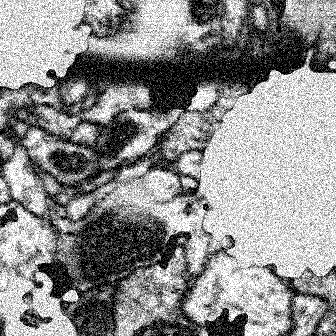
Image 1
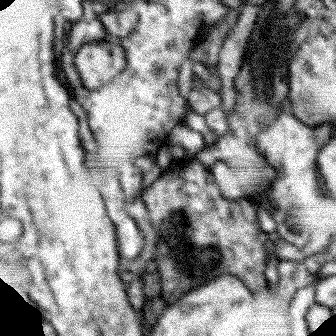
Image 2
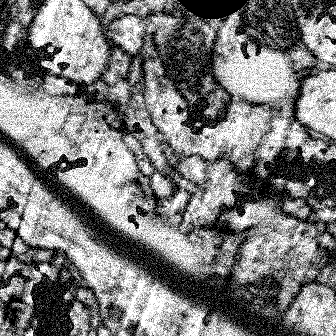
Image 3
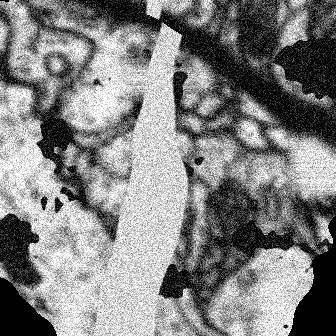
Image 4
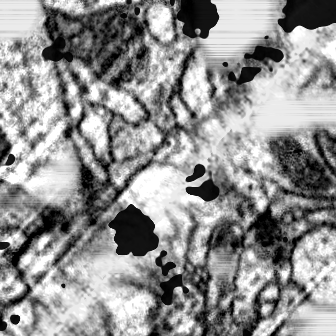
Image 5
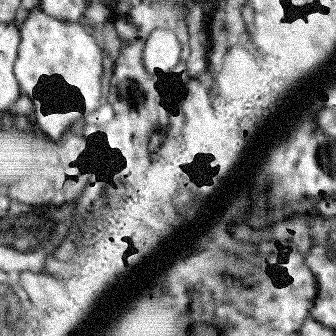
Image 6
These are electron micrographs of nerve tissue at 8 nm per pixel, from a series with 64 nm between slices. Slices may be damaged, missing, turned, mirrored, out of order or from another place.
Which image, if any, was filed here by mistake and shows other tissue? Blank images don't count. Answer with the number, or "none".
none

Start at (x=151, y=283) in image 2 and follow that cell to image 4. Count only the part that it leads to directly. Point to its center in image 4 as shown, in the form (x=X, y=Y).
(x=213, y=254)

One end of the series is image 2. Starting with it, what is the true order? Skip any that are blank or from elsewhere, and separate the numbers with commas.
2, 3, 4, 5, 6, 1

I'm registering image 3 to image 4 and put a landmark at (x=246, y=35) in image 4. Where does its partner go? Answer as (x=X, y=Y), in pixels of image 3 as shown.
(x=174, y=65)

